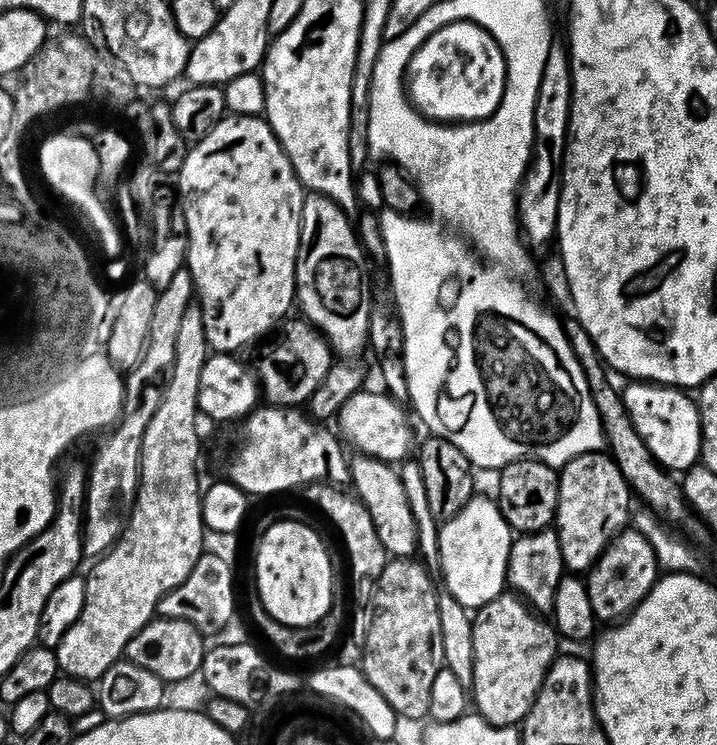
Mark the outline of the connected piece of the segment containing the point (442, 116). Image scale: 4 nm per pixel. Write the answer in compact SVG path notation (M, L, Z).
M463 20L444 24L442 30L438 30L432 34L430 38L428 38L426 42L413 53L406 69L406 90L412 103L416 105L420 112L428 117L428 119L439 120L441 122L467 122L469 120L480 120L492 116L494 110L500 105L503 88L505 86L505 78L505 58L503 57L498 43L495 42L493 37L491 37L484 28L478 27L477 24L472 21Z

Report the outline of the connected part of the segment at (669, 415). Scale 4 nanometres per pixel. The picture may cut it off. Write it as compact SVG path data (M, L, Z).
M628 382L628 385L623 385L622 395L634 430L638 430L642 442L646 442L650 454L660 467L669 470L677 470L676 468L687 470L700 460L700 409L697 401L693 397L692 400L688 397L691 395L685 389L674 388L670 384Z

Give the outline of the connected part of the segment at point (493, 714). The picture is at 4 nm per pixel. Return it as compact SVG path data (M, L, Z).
M511 590L502 591L492 601L475 609L470 700L486 722L501 728L516 726L523 721L532 709L544 675L558 655L556 640L558 633L555 627L533 612Z

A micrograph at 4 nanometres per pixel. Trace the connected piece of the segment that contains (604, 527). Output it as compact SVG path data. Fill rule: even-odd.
M603 451L587 452L570 462L566 462L564 467L559 469L558 475L560 477L560 497L556 507L554 527L562 546L564 566L569 573L584 574L604 553L604 547L612 541L613 536L617 532L624 531L629 523L628 496L630 497L630 489L628 483L622 478L616 461L612 459L611 455L605 454Z

